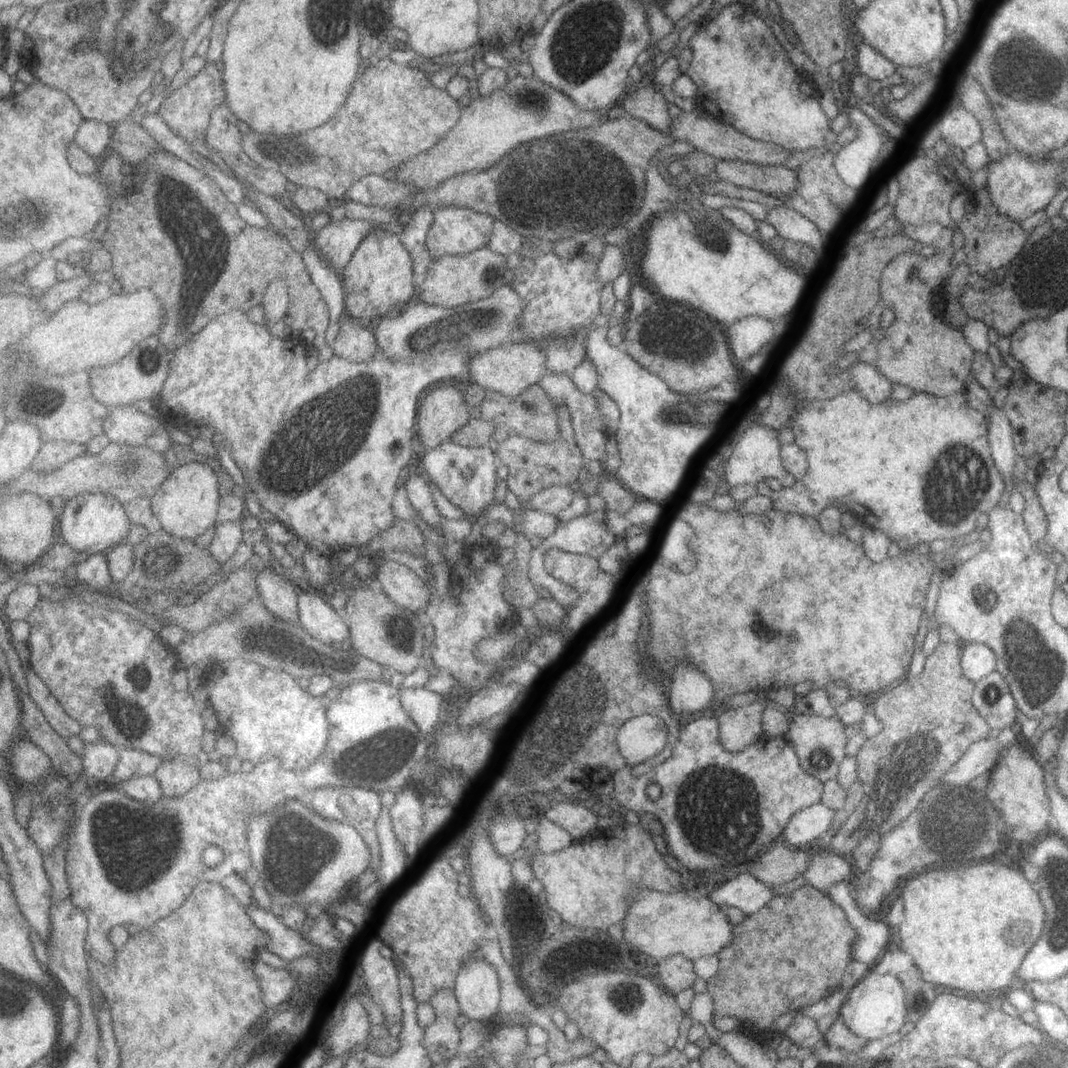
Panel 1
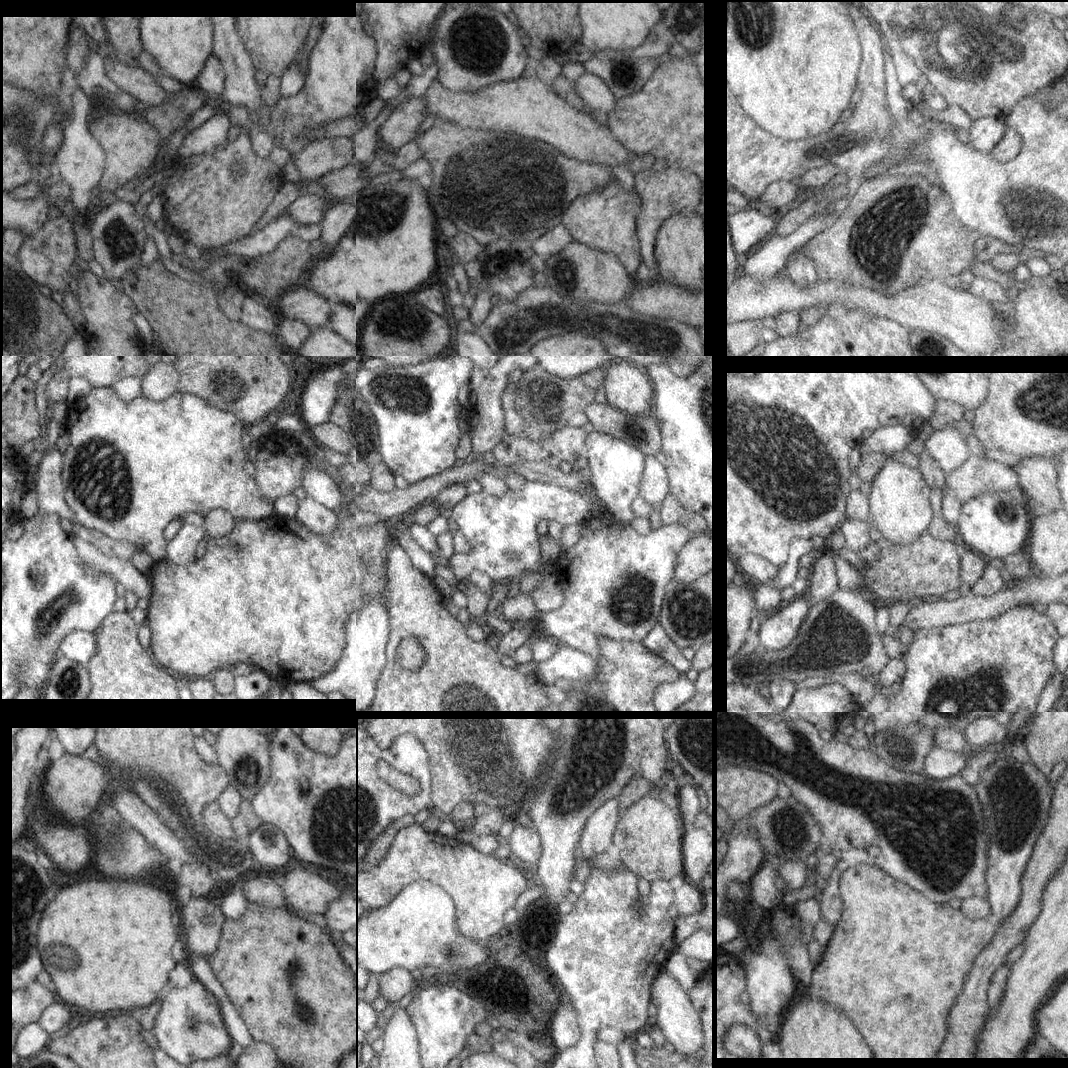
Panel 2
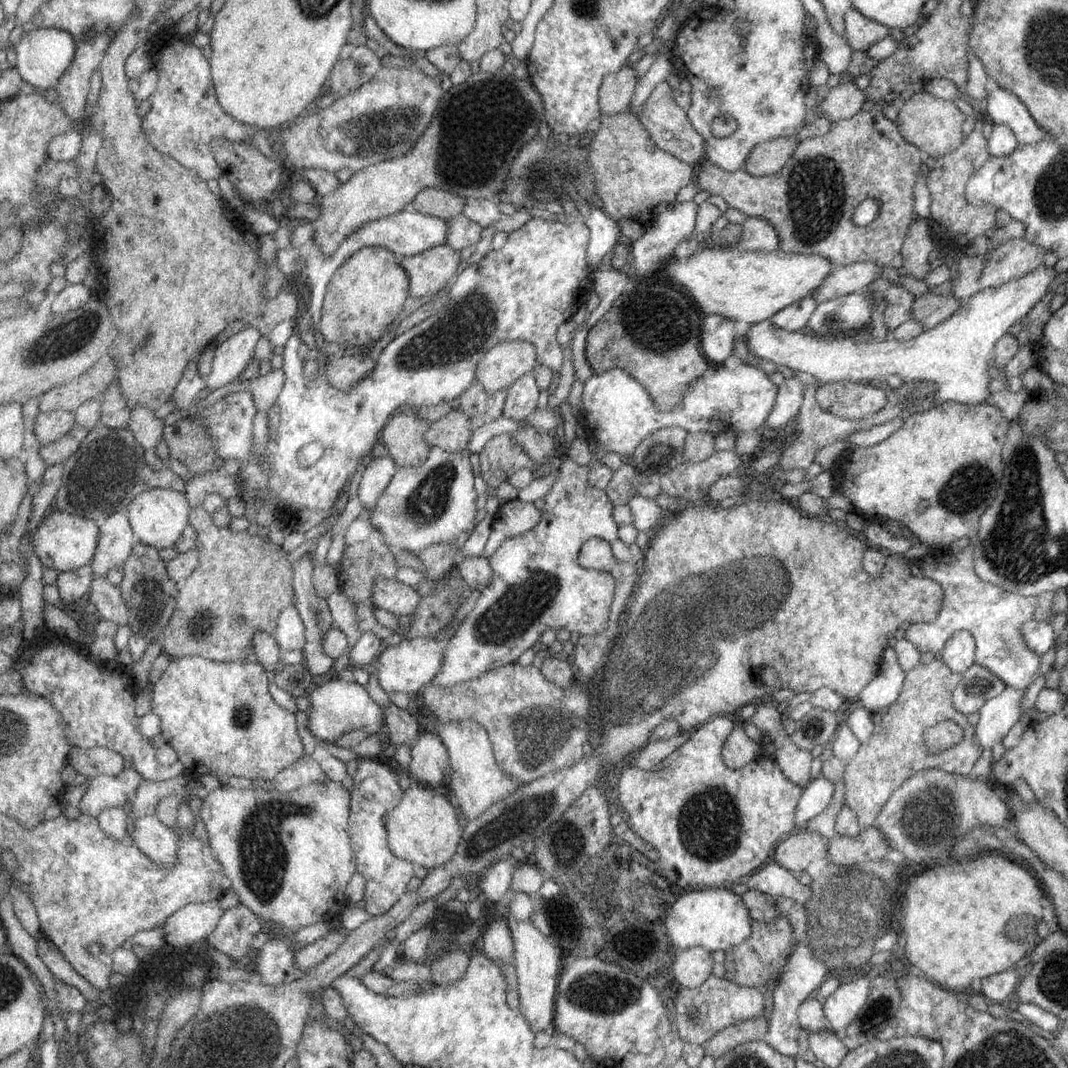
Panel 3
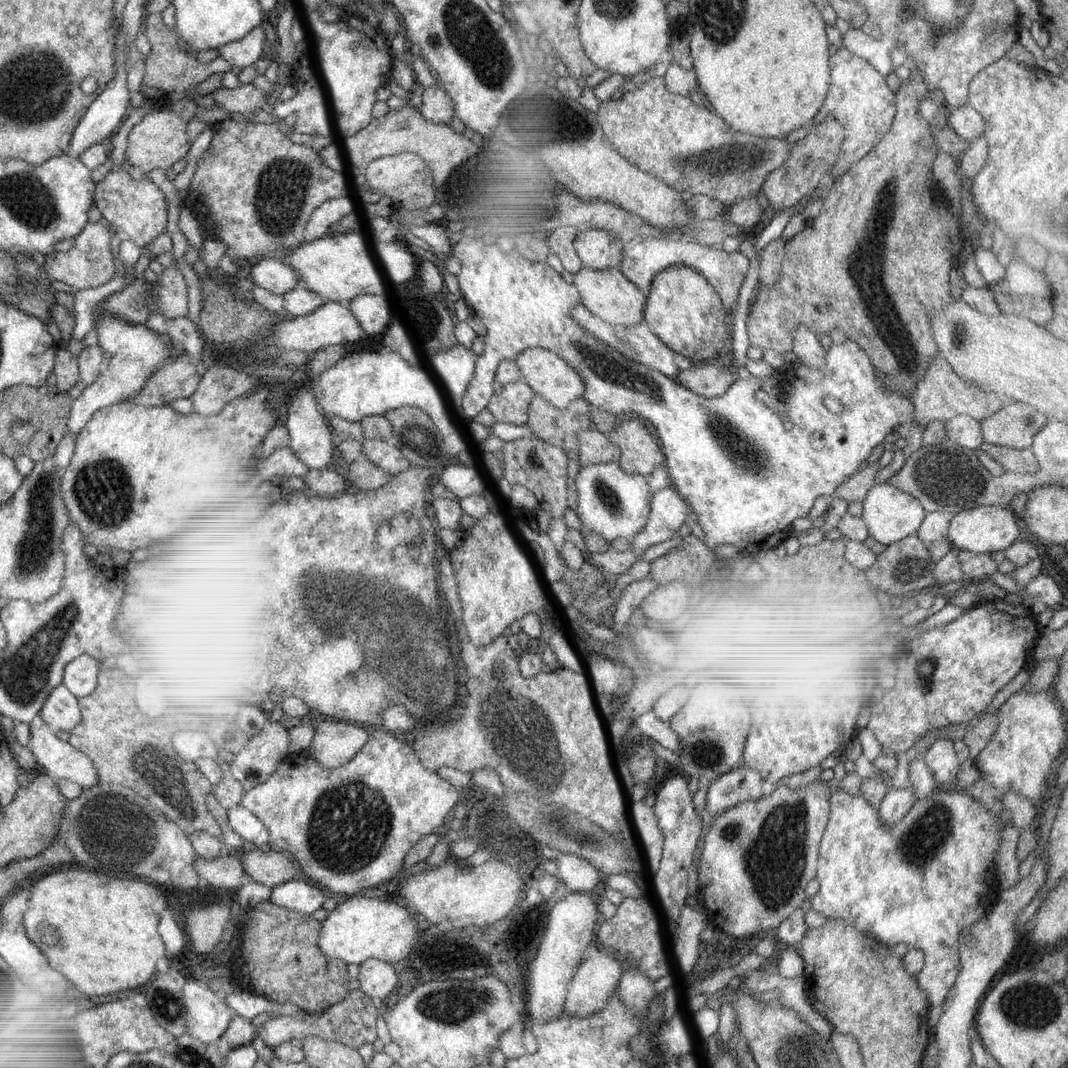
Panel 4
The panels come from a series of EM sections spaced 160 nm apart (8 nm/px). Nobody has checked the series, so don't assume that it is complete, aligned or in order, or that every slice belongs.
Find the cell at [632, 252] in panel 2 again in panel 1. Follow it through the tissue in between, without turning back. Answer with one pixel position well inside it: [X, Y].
[457, 230]

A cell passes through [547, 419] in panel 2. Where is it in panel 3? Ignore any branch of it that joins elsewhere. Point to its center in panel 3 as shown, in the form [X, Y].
[482, 409]

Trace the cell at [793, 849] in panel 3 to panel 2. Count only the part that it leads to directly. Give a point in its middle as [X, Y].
[304, 891]

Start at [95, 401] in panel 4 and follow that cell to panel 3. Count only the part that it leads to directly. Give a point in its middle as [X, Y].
[956, 355]

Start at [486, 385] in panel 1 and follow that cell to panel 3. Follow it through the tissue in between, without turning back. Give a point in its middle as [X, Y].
[502, 365]

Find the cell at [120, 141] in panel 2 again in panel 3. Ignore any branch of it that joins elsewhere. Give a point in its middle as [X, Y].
[934, 125]

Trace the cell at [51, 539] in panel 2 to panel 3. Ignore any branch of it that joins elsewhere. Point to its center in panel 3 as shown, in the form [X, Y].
[995, 618]

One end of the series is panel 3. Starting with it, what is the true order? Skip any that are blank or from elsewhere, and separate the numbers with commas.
3, 4, 1, 2

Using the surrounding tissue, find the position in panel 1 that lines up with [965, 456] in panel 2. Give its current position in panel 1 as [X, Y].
[122, 443]

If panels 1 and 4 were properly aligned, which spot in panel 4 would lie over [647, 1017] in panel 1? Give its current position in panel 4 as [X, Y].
[412, 1024]

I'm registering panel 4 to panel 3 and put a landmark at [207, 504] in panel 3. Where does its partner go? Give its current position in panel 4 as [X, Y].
[846, 511]

